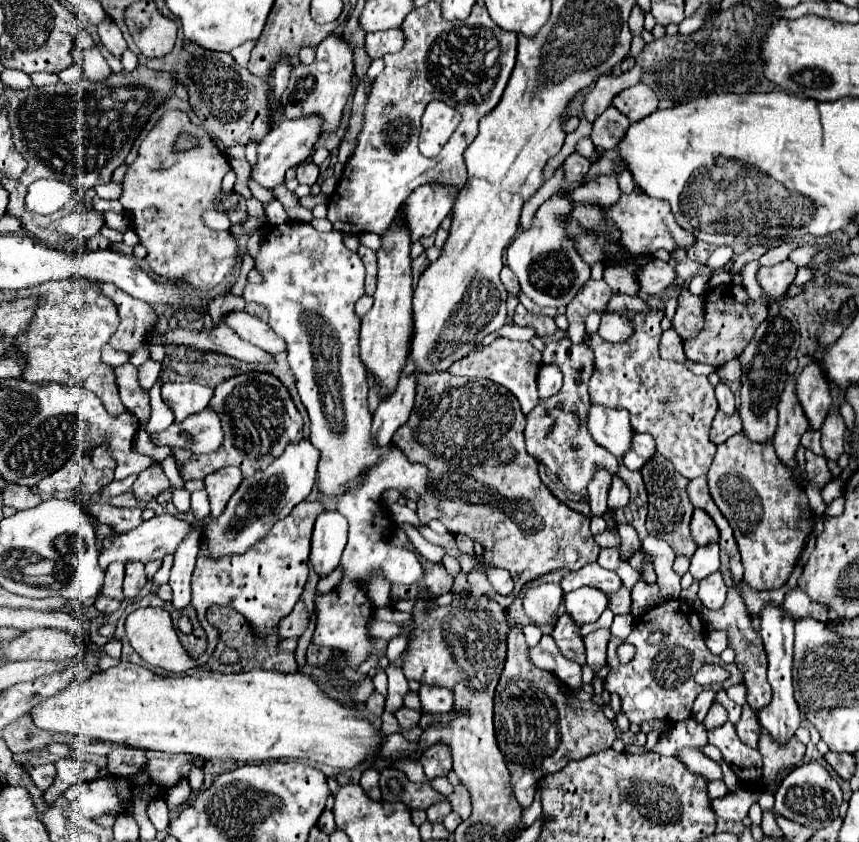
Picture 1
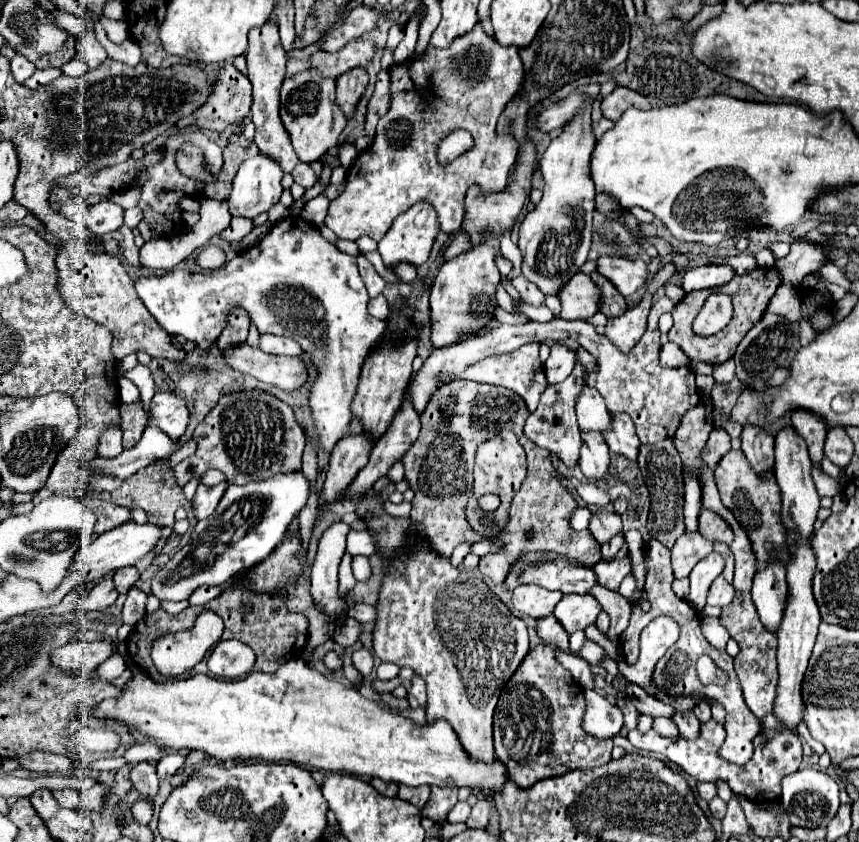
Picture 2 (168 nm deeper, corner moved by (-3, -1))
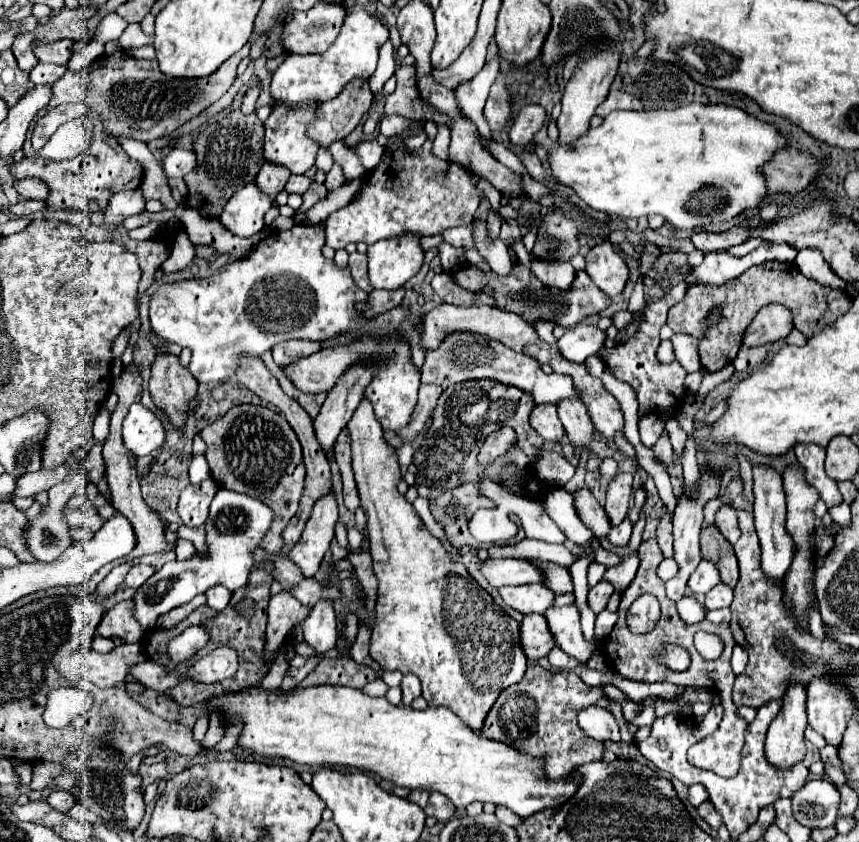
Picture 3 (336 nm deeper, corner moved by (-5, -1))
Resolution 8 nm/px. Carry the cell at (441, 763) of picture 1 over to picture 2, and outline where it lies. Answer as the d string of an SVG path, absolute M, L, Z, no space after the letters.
M432 787L432 793L430 793L430 801L424 805L422 809L422 815L424 817L430 817L432 821L436 823L442 823L446 821L450 809L454 807L456 803L456 789L438 789L438 787Z

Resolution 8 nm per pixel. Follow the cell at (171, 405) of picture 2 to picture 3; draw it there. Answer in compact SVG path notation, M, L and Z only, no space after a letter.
M134 403L124 419L122 437L124 437L124 445L134 455L144 457L164 445L166 429L156 413L152 413L142 403Z

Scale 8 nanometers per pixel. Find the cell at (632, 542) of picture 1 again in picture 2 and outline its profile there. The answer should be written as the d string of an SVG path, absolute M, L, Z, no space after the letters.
M620 555L620 557L614 557L610 561L600 561L592 569L596 573L596 583L600 587L616 591L620 587L622 579L630 573L630 557Z

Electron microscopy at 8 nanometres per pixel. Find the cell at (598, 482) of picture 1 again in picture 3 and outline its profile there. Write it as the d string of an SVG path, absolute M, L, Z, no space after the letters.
M560 401L558 403L558 415L566 429L566 437L576 447L586 447L594 439L594 425L590 421L588 409L580 401Z

